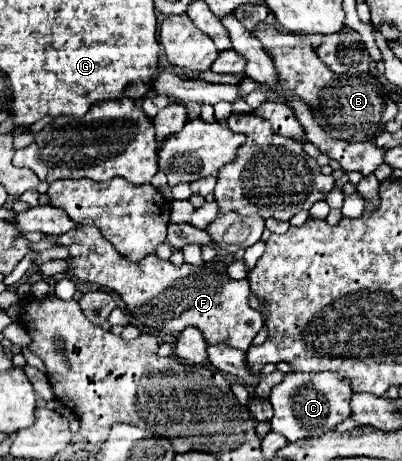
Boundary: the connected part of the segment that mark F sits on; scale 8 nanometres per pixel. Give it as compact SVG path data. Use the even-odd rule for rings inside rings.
M78 226L74 232L62 234L58 244L70 248L70 258L74 260L72 272L80 280L118 292L138 326L170 330L176 334L186 326L196 326L202 330L208 344L226 344L240 350L248 350L252 338L262 328L262 314L248 304L248 280L228 278L224 262L212 260L200 266L182 264L176 268L172 262L160 260L154 254L134 264L132 260L126 260L126 256L114 252L114 246L94 226Z

